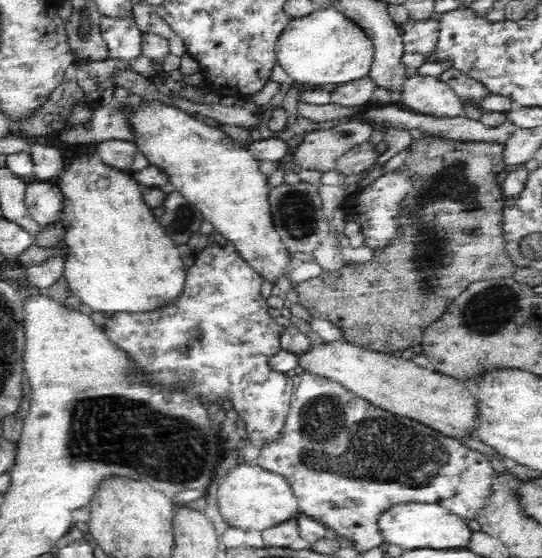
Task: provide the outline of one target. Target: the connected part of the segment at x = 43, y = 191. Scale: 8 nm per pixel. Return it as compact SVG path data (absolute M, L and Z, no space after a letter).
M45 178L26 184L24 201L27 212L41 228L59 220L63 199L59 187L49 184Z

